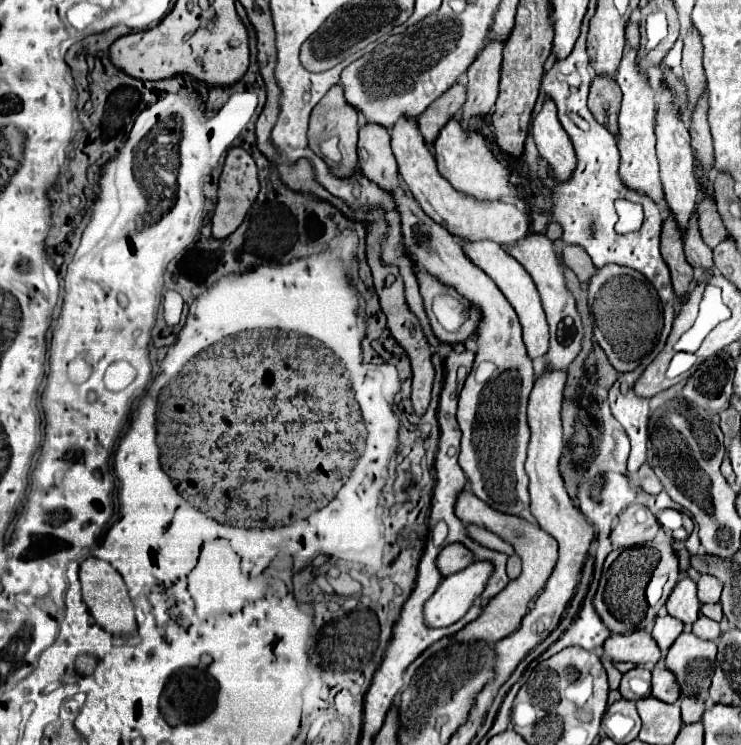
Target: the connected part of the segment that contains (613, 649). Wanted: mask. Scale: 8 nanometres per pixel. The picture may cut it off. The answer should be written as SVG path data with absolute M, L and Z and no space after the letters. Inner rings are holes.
M633 631L631 635L613 633L605 645L605 655L611 661L631 661L635 665L657 663L661 659L661 649L657 641L647 631Z

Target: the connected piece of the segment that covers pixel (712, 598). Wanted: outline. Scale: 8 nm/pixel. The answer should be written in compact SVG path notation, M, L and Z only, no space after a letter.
M701 575L701 579L697 581L697 587L699 587L699 601L701 603L719 603L721 583L717 577Z

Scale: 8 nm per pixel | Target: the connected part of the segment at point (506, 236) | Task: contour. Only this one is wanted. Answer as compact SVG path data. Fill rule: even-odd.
M407 117L399 119L399 123L391 131L391 147L399 163L399 175L407 185L407 189L417 199L417 203L421 205L421 209L459 241L489 239L507 247L529 235L529 219L519 207L501 201L477 201L475 197L457 191L451 183L447 183L441 177L435 157L431 155L427 143L423 141L415 125L415 119L407 119Z

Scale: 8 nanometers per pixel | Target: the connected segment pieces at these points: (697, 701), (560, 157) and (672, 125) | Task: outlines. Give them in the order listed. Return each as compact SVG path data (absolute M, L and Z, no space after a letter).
M683 697L683 699L681 699L683 723L701 721L703 711L705 711L705 703L703 703L703 699L701 699L701 697Z
M545 101L537 117L533 119L531 133L535 137L539 155L549 165L549 173L555 181L569 181L575 171L575 149L567 133L557 119L553 101Z
M667 87L661 91L659 99L659 117L657 117L657 155L659 155L659 165L661 165L661 183L665 189L665 201L669 205L669 211L675 217L677 227L685 233L689 219L695 213L695 201L699 195L699 185L693 173L693 149L689 145L689 125L679 119L677 107L673 105L673 95Z

